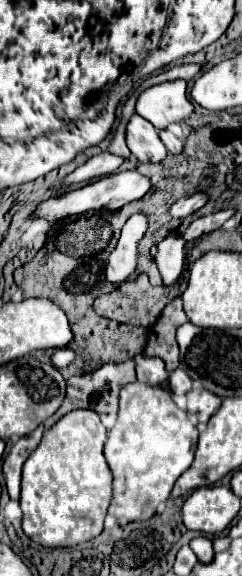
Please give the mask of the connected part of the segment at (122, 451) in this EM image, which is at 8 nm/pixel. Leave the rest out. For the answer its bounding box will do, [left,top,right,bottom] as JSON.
[104,382,198,528]

